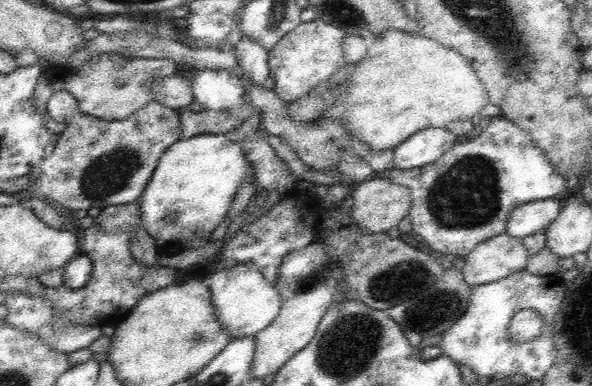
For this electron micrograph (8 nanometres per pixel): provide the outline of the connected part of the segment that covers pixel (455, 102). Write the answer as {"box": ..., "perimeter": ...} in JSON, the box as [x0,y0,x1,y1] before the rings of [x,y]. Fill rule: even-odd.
{"box":[342,30,489,152],"perimeter":[[[388,30],[380,34],[366,56],[356,64],[352,74],[346,76],[350,82],[342,100],[344,126],[354,137],[368,145],[374,152],[396,148],[412,134],[431,127],[446,127],[456,120],[472,119],[489,104],[488,94],[482,82],[476,77],[475,71],[462,54],[442,46],[434,38],[406,34],[402,30]]]}

